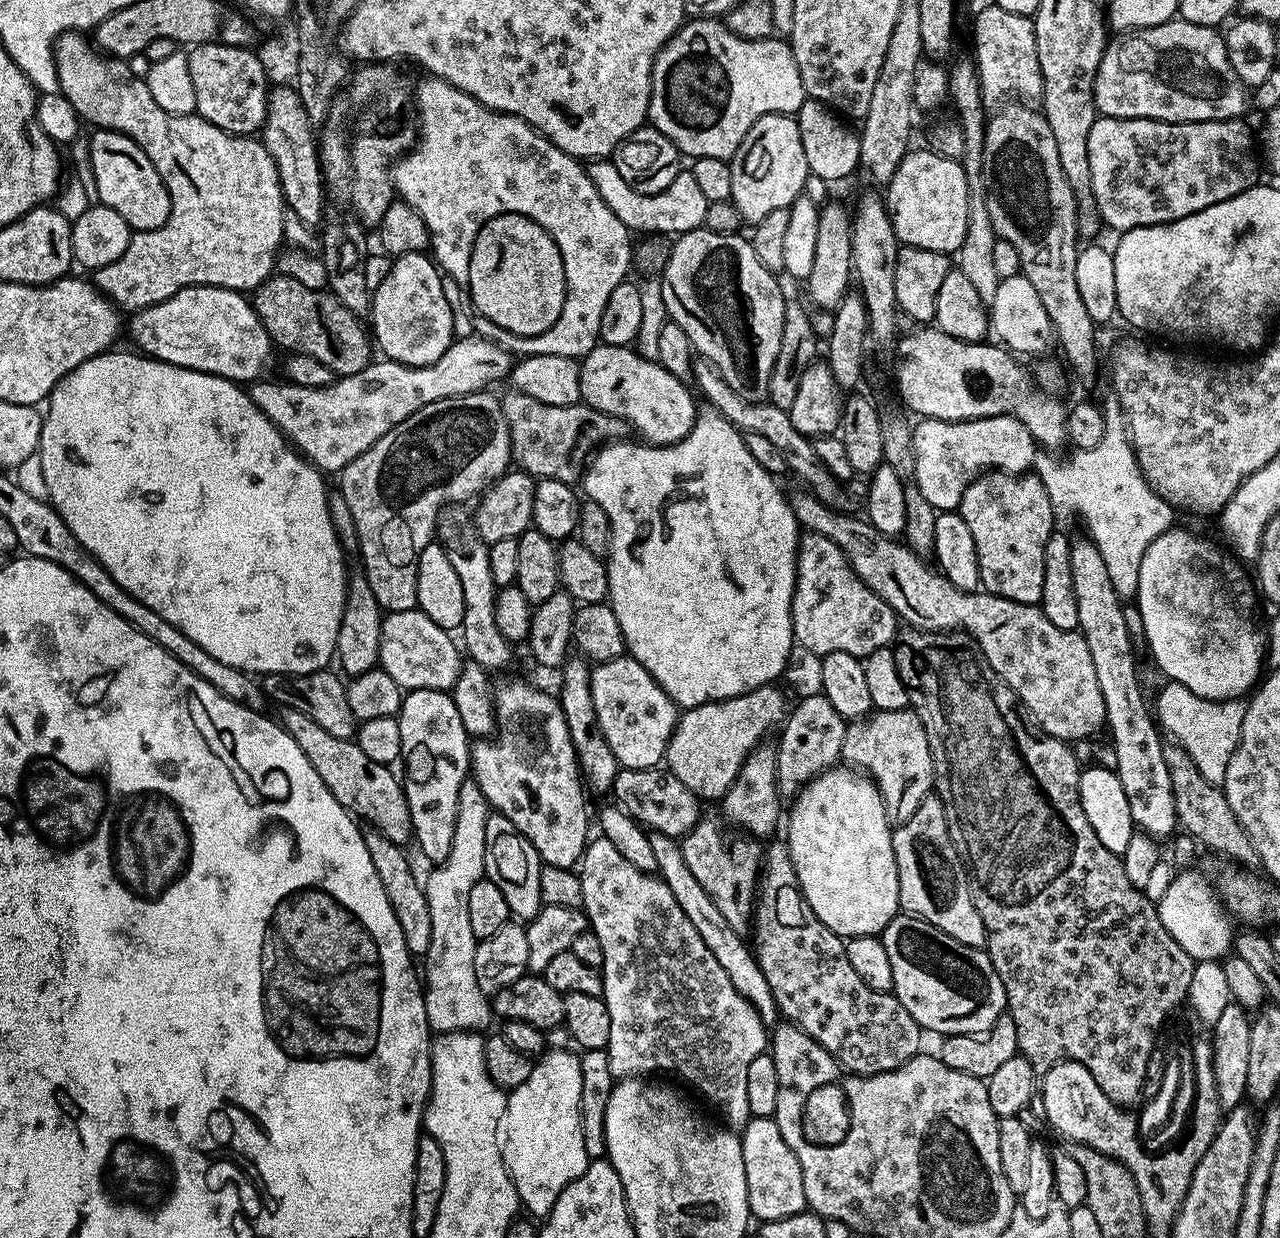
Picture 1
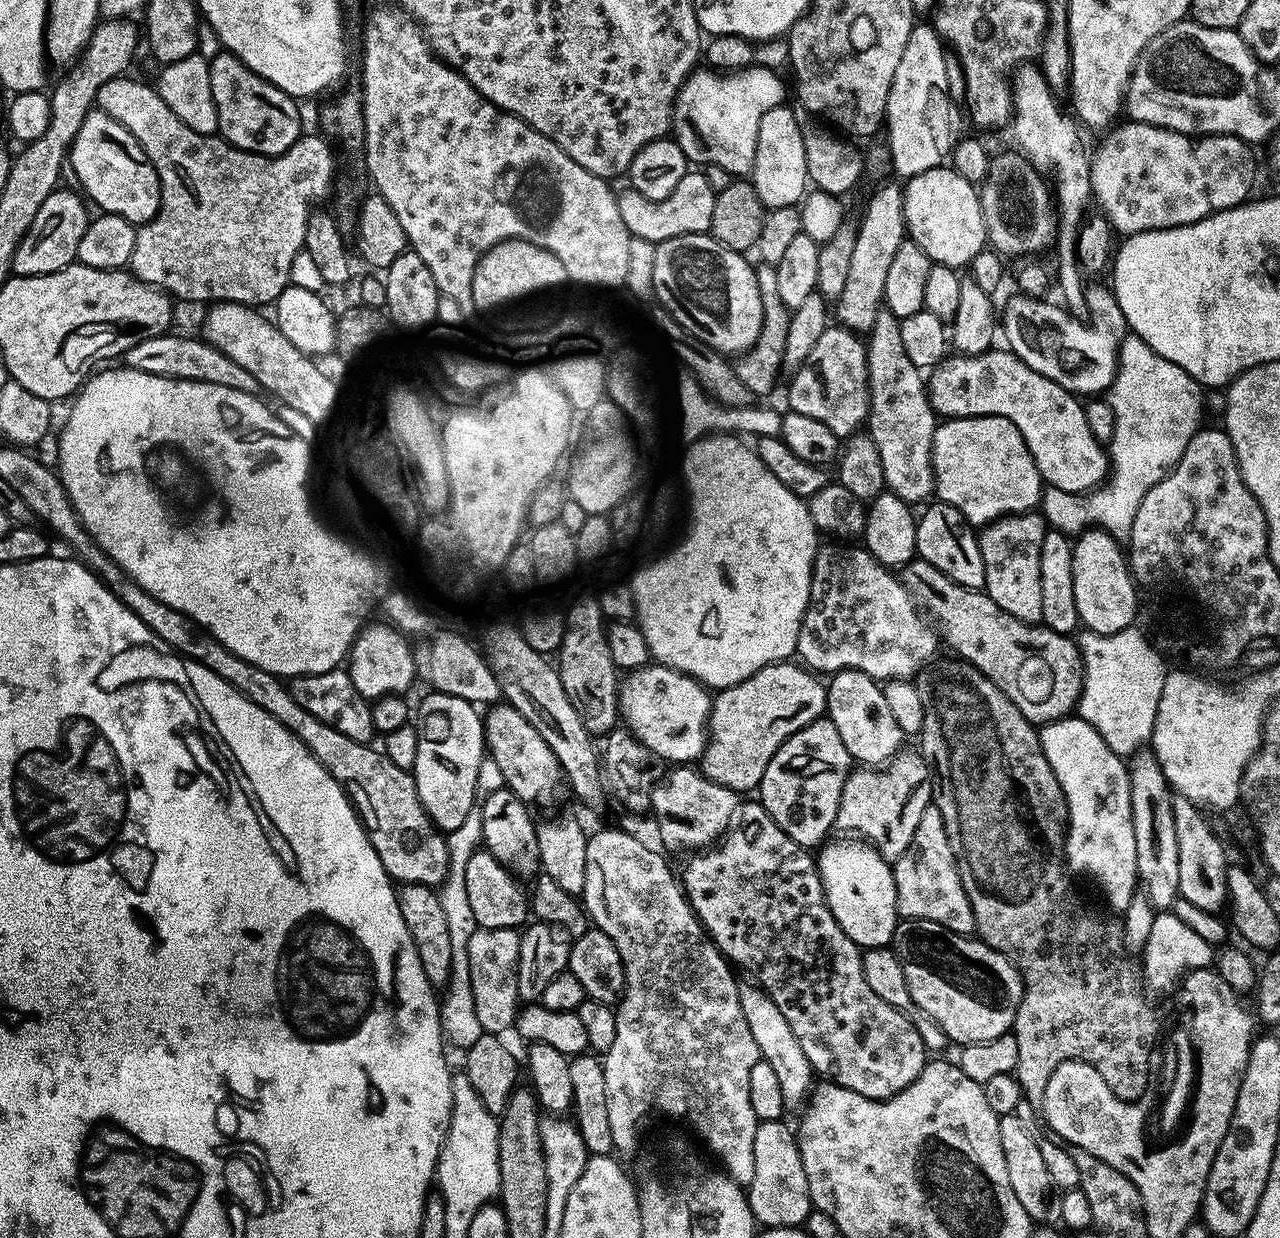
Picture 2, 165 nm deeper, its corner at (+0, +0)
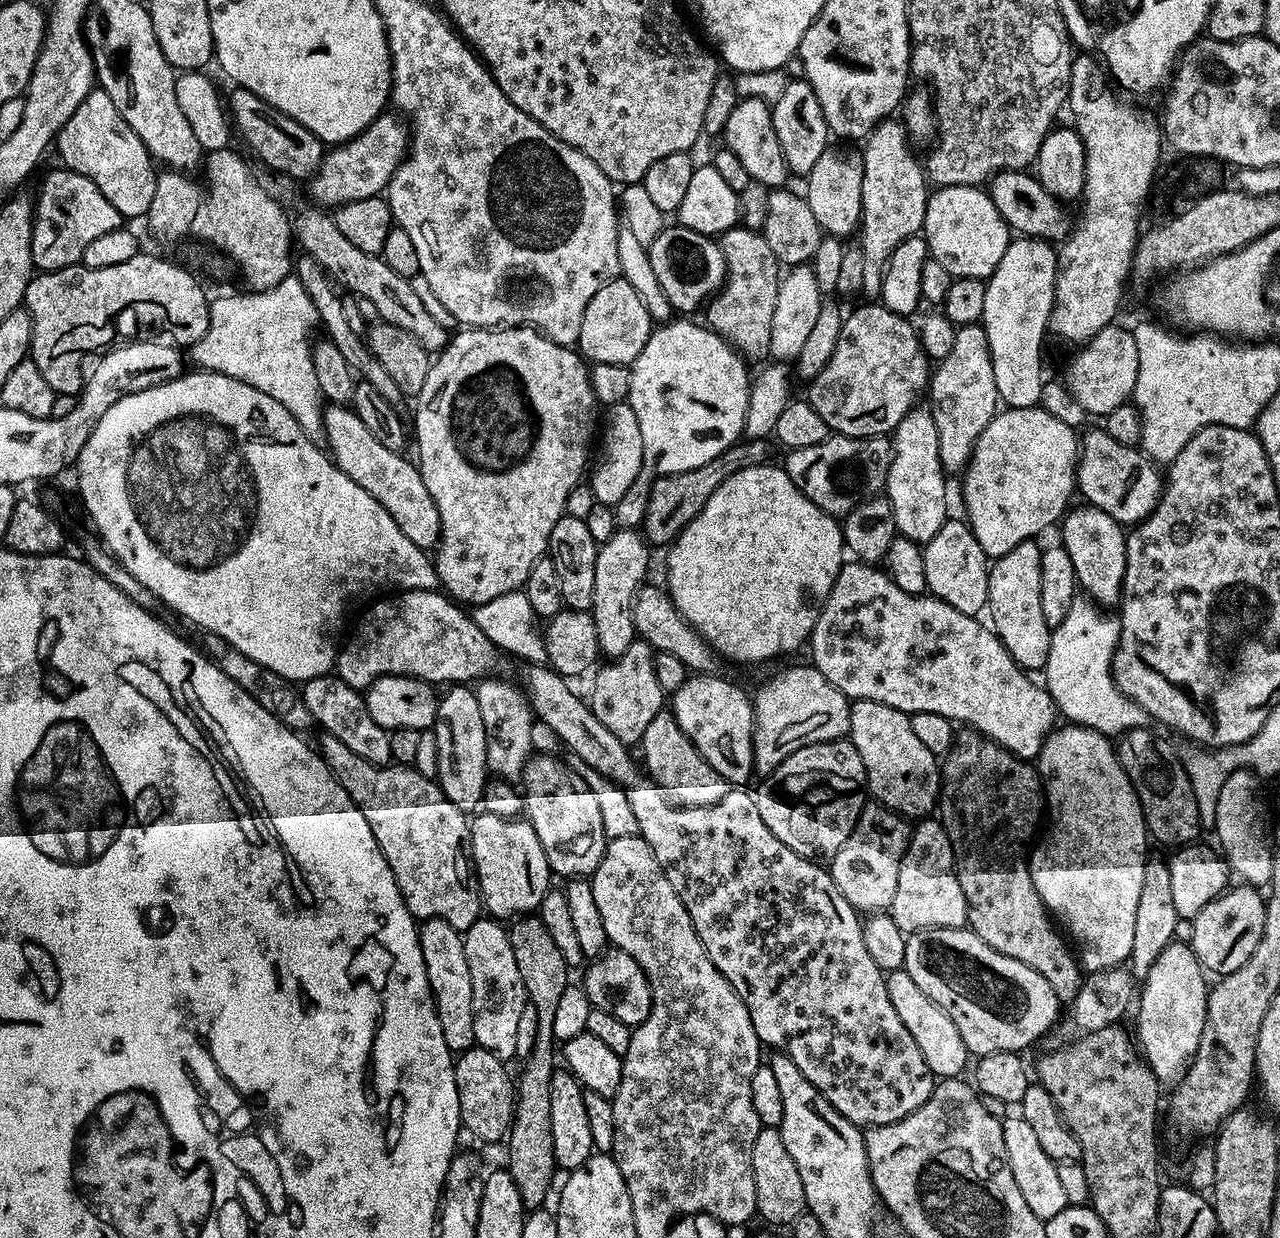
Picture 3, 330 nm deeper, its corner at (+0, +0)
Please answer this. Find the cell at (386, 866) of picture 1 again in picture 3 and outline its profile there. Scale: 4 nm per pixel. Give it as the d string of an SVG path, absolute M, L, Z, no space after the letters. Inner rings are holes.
M425 920L419 925L420 949L426 966L426 978L436 1004L442 1038L454 1054L466 1051L476 1044L474 1038L474 986L470 986L470 966L466 963L464 937L450 922Z

